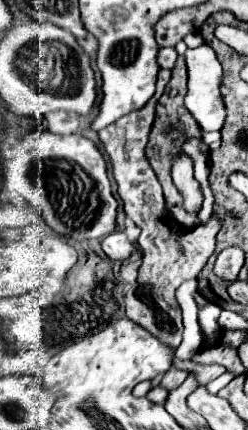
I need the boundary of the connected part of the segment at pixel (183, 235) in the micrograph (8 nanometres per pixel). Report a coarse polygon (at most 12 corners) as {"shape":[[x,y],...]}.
{"shape":[[155,106],[101,130],[143,264],[127,318],[175,352],[175,290],[215,252],[221,221],[183,230],[147,162]]}

